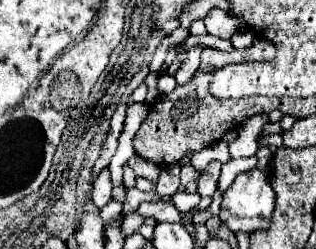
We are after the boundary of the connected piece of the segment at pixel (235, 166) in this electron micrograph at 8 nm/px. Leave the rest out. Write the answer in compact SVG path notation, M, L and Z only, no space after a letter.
M244 157L244 159L230 159L224 167L222 167L222 173L220 173L220 179L218 179L218 191L226 191L228 185L232 185L232 181L244 173L244 171L250 171L256 167L256 157Z

